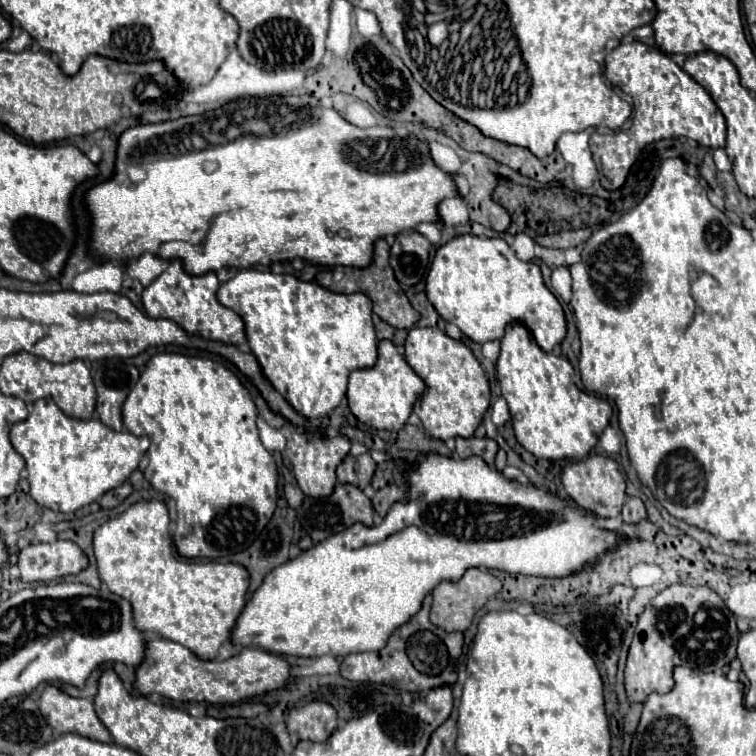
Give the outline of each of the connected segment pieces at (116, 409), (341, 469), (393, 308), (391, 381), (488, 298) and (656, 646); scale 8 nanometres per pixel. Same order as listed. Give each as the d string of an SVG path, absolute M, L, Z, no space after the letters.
M101 359L91 365L91 375L97 389L97 413L99 419L115 429L121 431L121 407L127 397L127 391L137 383L139 371L135 365L125 363L123 359Z
M363 453L361 457L347 457L339 467L337 467L337 479L341 483L351 483L357 485L359 489L365 489L367 485L371 485L375 473L375 463L371 459L369 453Z
M385 239L375 241L373 261L369 267L357 269L357 267L333 267L331 269L331 291L335 293L365 293L373 303L373 312L385 323L389 323L395 329L411 329L419 321L419 313L413 309L405 293L401 291L401 285L397 283L393 269L389 265L389 245Z
M383 339L377 345L377 363L373 367L355 369L349 375L347 401L349 401L349 411L361 423L373 429L399 431L405 425L407 417L411 415L413 403L421 397L423 391L425 391L425 383L421 381L421 377L413 373L413 369L407 365L407 361L395 349L395 345L389 339Z
M459 235L447 241L443 247L437 249L433 257L433 263L425 281L425 291L427 291L427 299L437 309L437 313L447 323L457 325L463 331L463 335L467 335L475 343L501 339L505 325L509 321L519 321L535 335L535 341L537 345L541 345L541 349L551 351L553 345L563 341L567 331L563 309L559 301L555 299L555 295L545 287L539 267L535 263L517 259L515 251L509 249L503 239L489 239L489 237L481 239L475 235Z
M671 585L663 589L641 613L633 643L629 647L627 663L625 663L625 693L631 703L643 703L649 693L667 693L673 687L673 667L685 665L699 671L721 671L735 659L737 649L737 627L733 613L725 607L725 601L711 591L709 587L687 587L687 585Z

